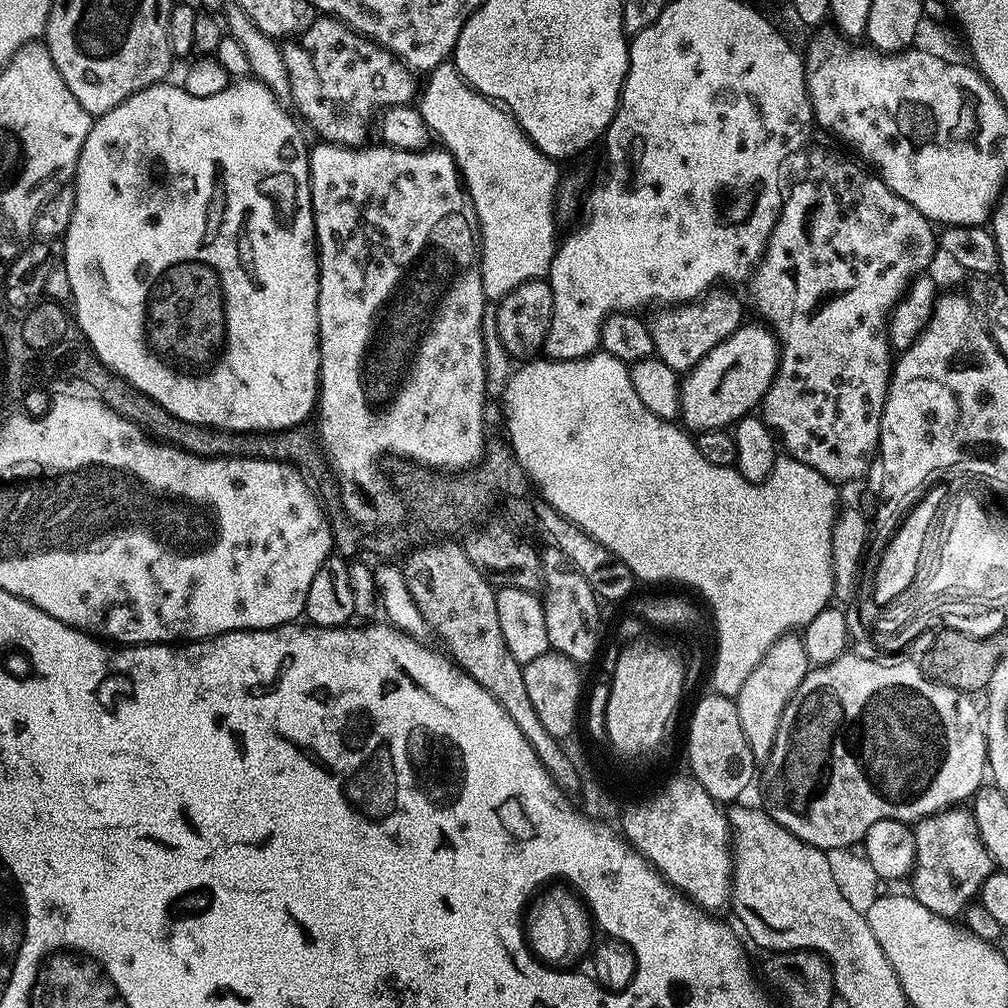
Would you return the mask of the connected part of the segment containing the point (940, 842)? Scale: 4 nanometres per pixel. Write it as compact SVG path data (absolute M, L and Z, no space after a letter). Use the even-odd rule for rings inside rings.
M953 806L942 812L936 812L932 816L923 816L921 820L915 821L914 835L916 838L916 863L914 875L910 880L912 895L918 902L922 902L922 906L926 906L926 910L930 910L947 920L955 921L956 916L963 914L964 907L971 900L975 901L979 897L980 888L986 882L986 878L994 871L992 856L986 850L986 846L978 834L976 819L973 818L967 807Z

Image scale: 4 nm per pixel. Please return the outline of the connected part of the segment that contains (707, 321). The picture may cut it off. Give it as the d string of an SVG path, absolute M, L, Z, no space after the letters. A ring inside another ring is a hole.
M708 294L703 297L702 302L688 302L677 307L673 316L664 316L660 325L652 328L652 337L656 347L656 356L666 362L677 374L684 374L691 370L701 358L708 355L714 346L718 346L729 332L736 331L741 323L740 304L732 296L712 296Z

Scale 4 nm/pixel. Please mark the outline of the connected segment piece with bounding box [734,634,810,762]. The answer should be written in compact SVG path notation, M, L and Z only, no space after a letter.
M789 634L770 646L762 662L750 670L750 678L742 682L742 690L734 697L738 722L742 722L742 734L746 734L746 742L757 762L767 761L771 755L782 714L800 683L808 677L809 671L810 663L803 639L799 635Z

